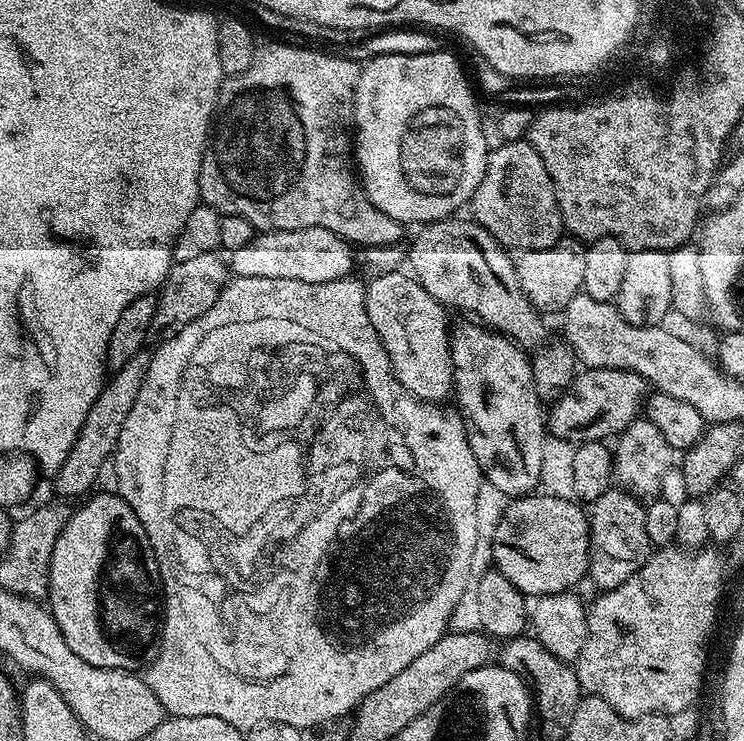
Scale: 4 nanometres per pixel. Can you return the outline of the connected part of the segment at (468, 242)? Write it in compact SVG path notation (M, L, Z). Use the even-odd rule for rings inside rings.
M460 218L434 220L417 231L420 233L412 240L411 271L415 279L445 309L457 308L464 312L460 314L467 314L485 328L508 336L525 350L539 349L545 343L545 317L537 312L526 294L522 294L516 265L509 249L501 246L475 220L456 219Z

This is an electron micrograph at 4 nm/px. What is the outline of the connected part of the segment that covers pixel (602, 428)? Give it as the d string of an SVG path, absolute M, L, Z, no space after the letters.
M589 368L581 371L573 380L572 385L556 397L546 416L546 428L553 437L567 437L573 442L586 440L604 440L608 435L616 438L630 426L633 420L641 415L649 395L650 385L638 374L626 370L614 370L613 368Z

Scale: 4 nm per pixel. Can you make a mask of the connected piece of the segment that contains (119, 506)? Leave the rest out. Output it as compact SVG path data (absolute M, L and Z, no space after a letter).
M112 490L94 495L89 495L80 505L85 504L69 515L58 534L58 542L54 542L46 604L54 622L58 622L58 630L62 630L62 638L66 638L66 646L70 646L78 658L99 668L140 670L152 663L160 649L160 566L150 546L150 538L131 506Z

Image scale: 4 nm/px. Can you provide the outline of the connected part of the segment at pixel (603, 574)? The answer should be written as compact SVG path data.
M620 486L608 489L602 498L590 506L588 529L590 530L590 554L588 575L597 589L607 590L622 586L652 555L654 549L646 538L645 505L636 496Z

